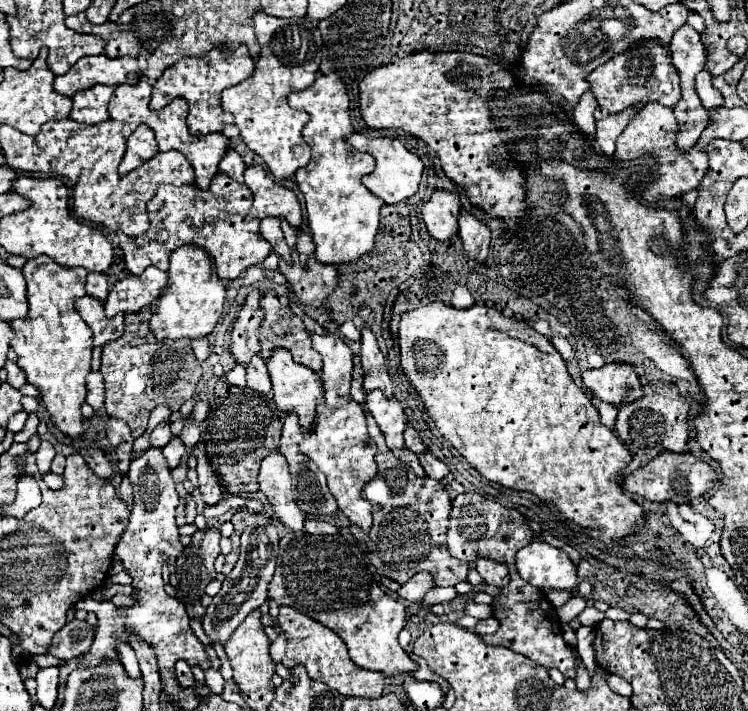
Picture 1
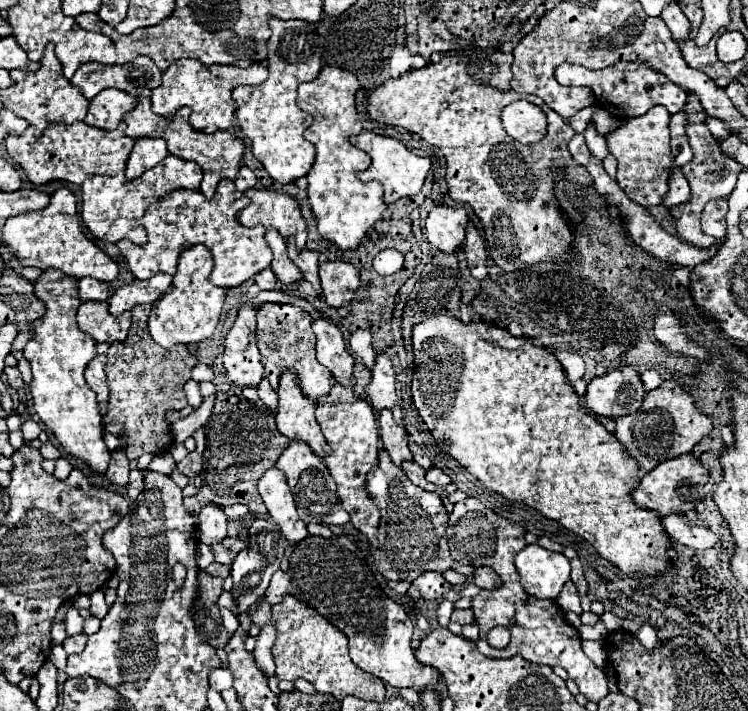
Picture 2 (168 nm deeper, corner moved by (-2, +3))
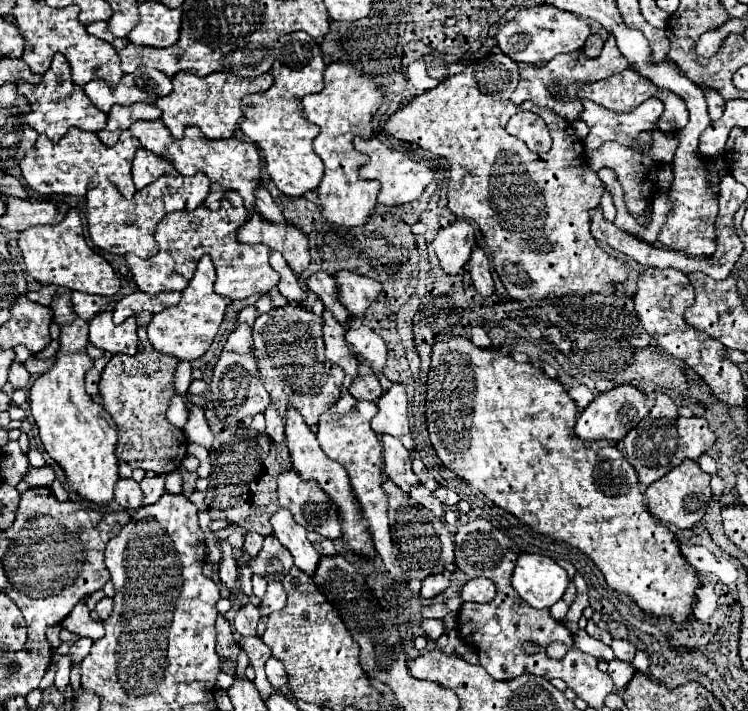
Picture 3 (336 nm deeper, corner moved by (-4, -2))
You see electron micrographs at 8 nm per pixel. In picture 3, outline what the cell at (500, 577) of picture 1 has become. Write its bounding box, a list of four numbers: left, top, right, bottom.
[460,578,496,602]

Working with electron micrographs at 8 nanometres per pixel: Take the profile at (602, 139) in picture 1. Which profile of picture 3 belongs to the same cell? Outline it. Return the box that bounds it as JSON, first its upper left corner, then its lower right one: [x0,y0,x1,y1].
[600,190,616,222]

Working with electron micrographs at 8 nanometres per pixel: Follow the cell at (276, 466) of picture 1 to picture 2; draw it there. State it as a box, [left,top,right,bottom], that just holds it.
[258,467,308,545]

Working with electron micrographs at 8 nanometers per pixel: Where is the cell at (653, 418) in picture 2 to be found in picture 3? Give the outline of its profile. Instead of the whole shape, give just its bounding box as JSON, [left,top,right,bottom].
[626,394,714,486]

